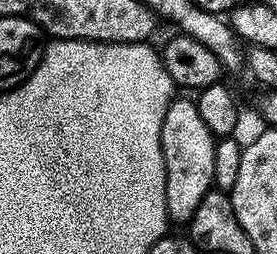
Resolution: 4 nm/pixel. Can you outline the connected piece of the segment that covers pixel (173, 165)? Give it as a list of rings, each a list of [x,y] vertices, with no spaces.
[[[175,97],[164,113],[164,125],[160,133],[162,156],[166,166],[166,213],[182,225],[189,224],[192,213],[204,201],[214,187],[214,144],[216,137],[204,125],[200,109],[193,98]]]

